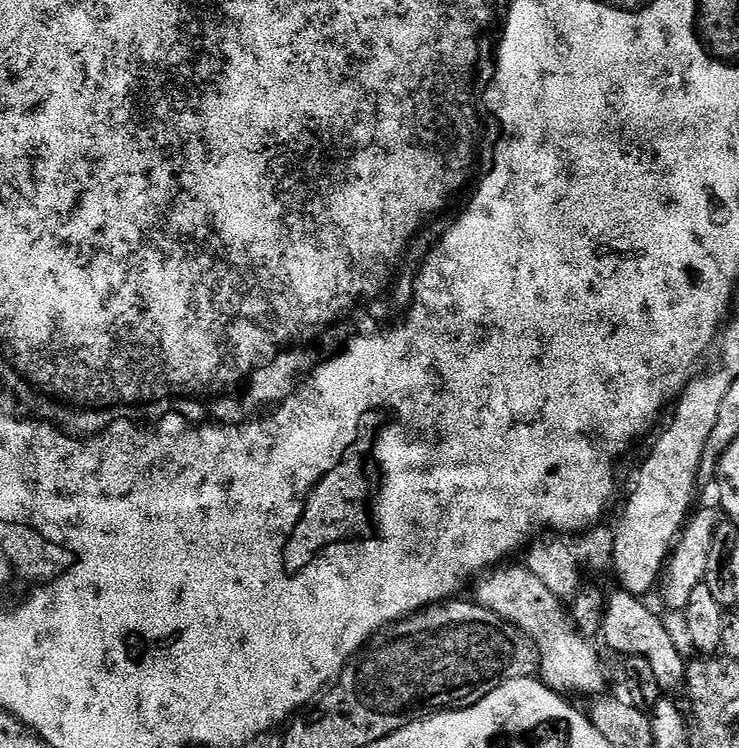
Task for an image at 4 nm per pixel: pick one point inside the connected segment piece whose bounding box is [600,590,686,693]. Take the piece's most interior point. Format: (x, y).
(629, 627)

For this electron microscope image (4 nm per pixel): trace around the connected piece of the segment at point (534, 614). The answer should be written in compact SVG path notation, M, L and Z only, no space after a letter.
M508 562L505 563L503 566L497 566L481 575L479 579L475 581L474 589L476 588L476 596L474 595L475 603L480 604L486 610L494 610L497 616L500 617L502 620L507 620L508 623L514 625L516 628L521 628L526 635L528 635L533 644L536 646L537 652L540 654L540 666L538 669L538 676L539 679L543 680L545 684L548 685L549 688L553 688L554 691L561 693L561 694L569 694L568 692L577 692L580 696L588 696L587 698L596 698L601 695L600 692L604 688L604 668L600 665L600 656L598 653L592 649L593 641L591 639L585 638L580 635L577 627L575 624L572 623L569 613L567 611L564 612L562 609L562 601L558 599L557 596L554 594L550 594L550 589L543 584L537 577L529 570L523 563L520 564L512 564L516 562Z

